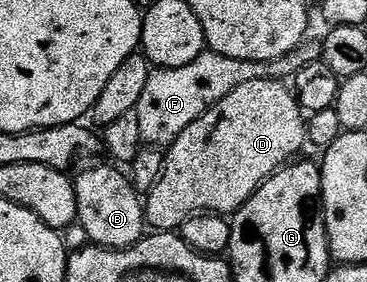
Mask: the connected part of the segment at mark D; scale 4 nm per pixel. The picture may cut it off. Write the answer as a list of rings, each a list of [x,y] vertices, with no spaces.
[[[269,79],[240,85],[180,133],[178,139],[167,148],[159,185],[148,191],[144,200],[145,221],[154,232],[176,232],[195,213],[232,216],[260,189],[261,184],[294,157],[300,156],[297,154],[301,146],[304,148],[307,143],[307,119],[296,94],[285,87],[284,82]]]

